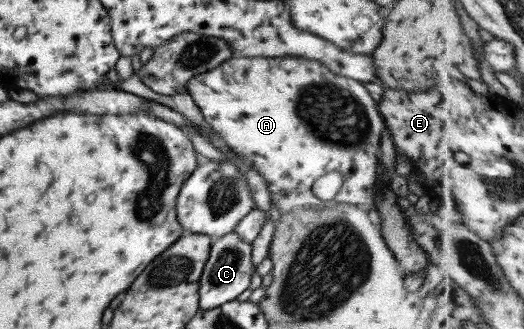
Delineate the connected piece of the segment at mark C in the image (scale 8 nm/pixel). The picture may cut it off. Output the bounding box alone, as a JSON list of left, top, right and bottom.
[198,230,255,310]

